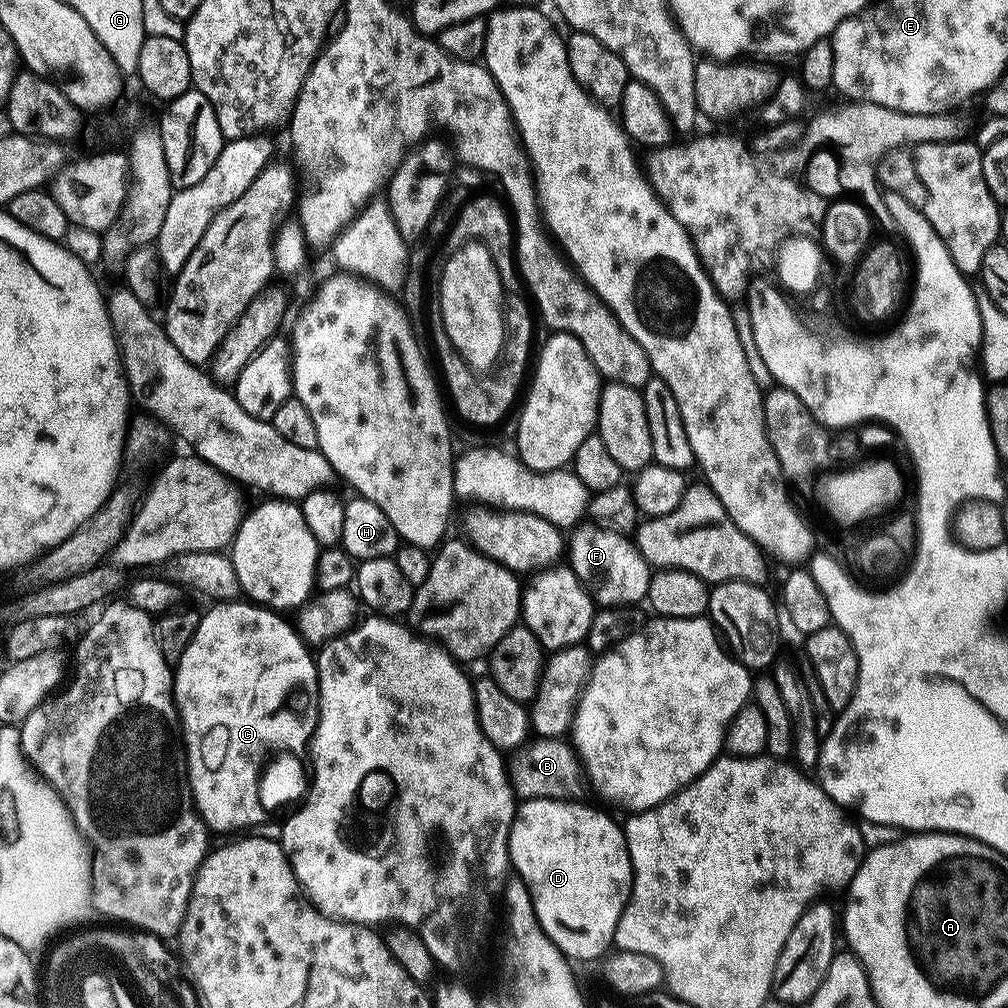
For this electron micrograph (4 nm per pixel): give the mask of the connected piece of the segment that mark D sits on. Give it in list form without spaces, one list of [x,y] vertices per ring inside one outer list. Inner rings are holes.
[[[523,801],[508,828],[508,858],[528,888],[534,914],[554,946],[569,961],[599,961],[613,947],[616,927],[628,905],[632,863],[623,827],[596,808],[572,803],[576,802]]]

